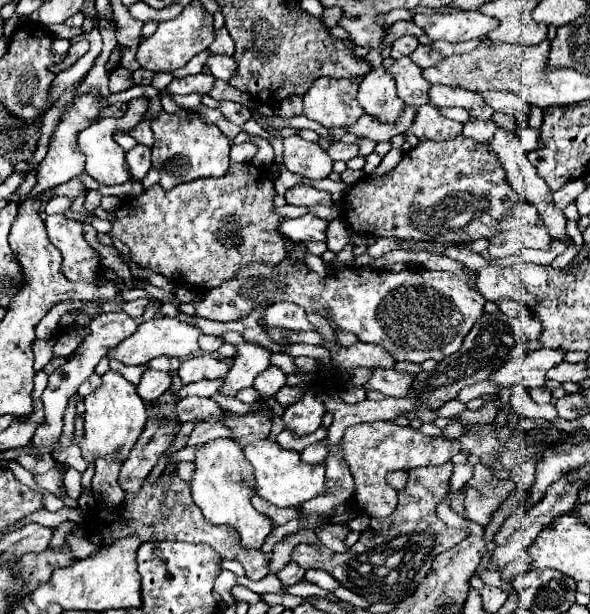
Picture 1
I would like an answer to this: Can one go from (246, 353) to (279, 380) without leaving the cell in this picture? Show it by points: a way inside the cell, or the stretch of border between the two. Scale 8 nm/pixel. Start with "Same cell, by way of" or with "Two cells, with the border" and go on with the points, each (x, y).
Two cells, with the border (252, 387), (255, 378), (261, 372), (263, 372), (263, 370), (266, 370), (267, 368), (270, 368), (272, 366)

